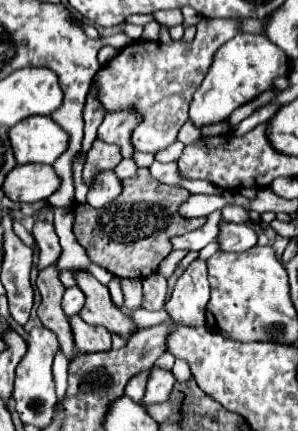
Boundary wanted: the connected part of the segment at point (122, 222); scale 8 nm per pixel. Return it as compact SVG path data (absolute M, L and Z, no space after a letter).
M138 168L138 174L134 178L122 180L122 192L114 202L110 202L102 208L90 208L88 204L80 204L80 202L74 204L74 236L78 238L78 242L88 252L90 260L100 264L104 270L112 272L118 278L142 280L142 278L158 272L160 262L172 250L170 240L174 236L182 236L186 232L202 228L202 224L206 222L206 218L184 218L184 216L180 216L178 208L182 202L188 200L188 196L190 196L188 190L184 190L180 186L172 188L170 184L162 184L156 178L152 178L148 168Z

